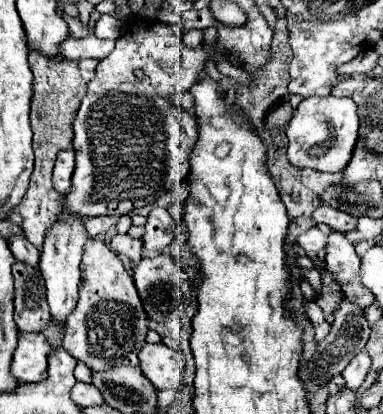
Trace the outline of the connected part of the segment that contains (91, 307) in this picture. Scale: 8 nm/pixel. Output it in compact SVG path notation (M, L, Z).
M88 236L84 244L84 256L80 262L80 286L78 286L78 304L74 312L68 316L64 326L64 348L78 360L84 360L90 370L106 370L114 366L138 366L138 352L144 346L144 338L148 332L148 316L138 298L132 276L124 270L120 258L102 242Z

